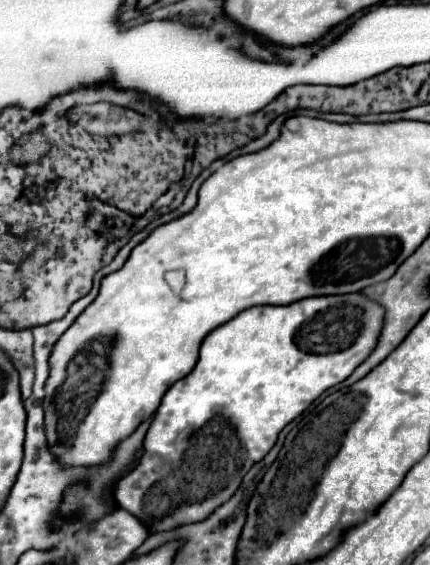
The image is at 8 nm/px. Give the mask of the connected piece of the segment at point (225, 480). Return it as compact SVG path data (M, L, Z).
M356 292L356 294L326 296L326 298L304 298L302 302L292 302L290 306L256 306L256 308L244 310L242 314L234 316L226 324L222 324L216 330L212 330L202 342L200 358L198 358L194 370L186 378L182 378L176 384L172 384L170 390L164 394L162 404L156 410L154 422L150 424L148 434L144 438L144 456L142 456L140 464L130 474L122 476L116 482L114 498L116 498L118 506L122 506L124 510L128 510L136 518L140 518L150 528L152 534L204 520L210 512L214 512L220 504L224 504L236 492L236 488L240 486L244 474L254 466L254 462L260 462L270 452L270 448L276 444L278 434L282 432L282 428L286 424L290 424L296 416L300 416L322 392L326 392L328 388L344 382L356 370L356 366L360 366L372 354L372 350L378 344L380 332L382 332L382 314L384 314L384 310L382 310L382 306L378 306L378 302L370 302L370 298L366 298L362 292Z

